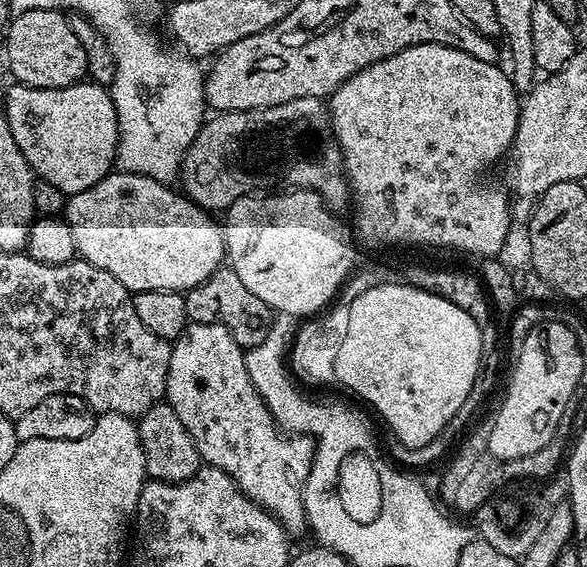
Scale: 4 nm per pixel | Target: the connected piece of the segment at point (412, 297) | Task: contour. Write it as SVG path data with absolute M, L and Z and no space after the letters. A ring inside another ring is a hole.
M379 281L368 291L363 291L351 304L346 304L346 321L348 323L347 342L344 343L343 353L339 363L339 375L342 376L343 387L351 390L353 394L360 395L381 418L387 422L387 427L392 431L394 438L399 440L406 447L419 447L429 445L434 438L442 433L443 430L453 421L453 417L458 410L465 405L466 399L477 386L475 378L479 375L479 366L485 363L483 358L483 338L481 329L461 305L453 305L453 301L445 301L445 297L437 297L437 293L429 293L420 287L410 287L408 283L402 281Z

